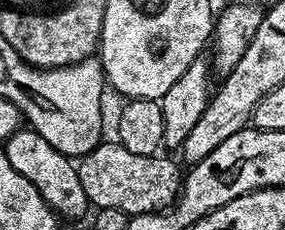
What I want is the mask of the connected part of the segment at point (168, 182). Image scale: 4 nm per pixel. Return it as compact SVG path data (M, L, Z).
M101 141L90 153L76 162L78 180L86 192L89 203L96 208L122 208L133 214L159 214L176 200L182 185L182 170L168 158L156 154L138 156L120 143Z

